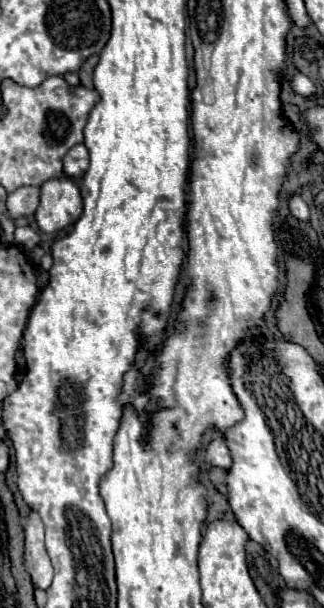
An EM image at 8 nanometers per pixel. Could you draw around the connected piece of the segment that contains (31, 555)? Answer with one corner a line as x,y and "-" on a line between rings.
36,511
28,515
24,533
26,533
26,553
24,553
26,571
30,573
34,587
46,591
52,583
54,571
52,571
52,565
50,565
50,559
44,547
44,525

